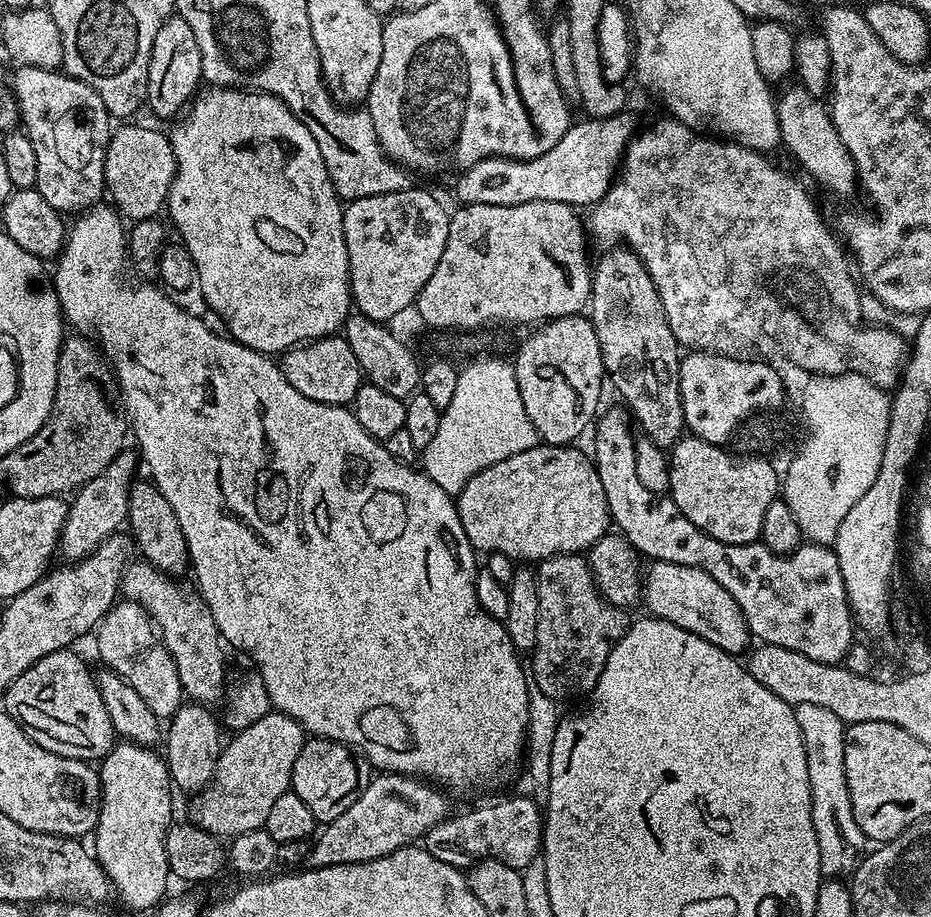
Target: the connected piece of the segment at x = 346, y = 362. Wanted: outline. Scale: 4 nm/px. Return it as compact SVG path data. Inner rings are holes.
M343 335L323 336L307 344L297 344L283 353L278 364L285 384L305 400L322 402L325 406L351 405L354 394L358 394L362 383L362 371L353 351Z

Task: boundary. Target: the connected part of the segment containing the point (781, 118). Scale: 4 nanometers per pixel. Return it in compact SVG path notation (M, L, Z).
M793 83L784 93L779 93L776 102L778 126L780 127L781 145L821 184L840 196L852 196L858 192L856 163L846 150L842 138L838 138L838 130L832 121L829 105L800 83Z

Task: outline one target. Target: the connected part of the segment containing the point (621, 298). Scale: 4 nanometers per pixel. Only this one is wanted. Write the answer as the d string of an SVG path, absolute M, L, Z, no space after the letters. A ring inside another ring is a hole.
M612 246L609 248L612 249L610 249L600 261L595 261L594 271L592 274L592 299L590 301L590 319L594 326L594 334L598 334L598 346L602 350L604 370L607 379L610 381L611 387L613 384L613 386L616 387L617 394L625 400L623 403L626 405L627 411L634 417L638 428L638 423L640 423L640 428L644 431L641 433L643 433L648 440L654 442L654 446L670 450L686 434L684 426L684 411L682 410L682 390L680 389L680 362L682 359L682 346L674 338L674 334L666 322L666 314L664 313L662 302L660 301L660 295L654 286L654 282L650 278L650 274L646 270L646 266L642 262L642 258L638 258L638 254L633 252L632 249L627 246Z

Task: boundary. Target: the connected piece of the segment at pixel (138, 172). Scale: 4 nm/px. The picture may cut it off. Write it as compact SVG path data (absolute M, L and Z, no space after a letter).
M136 122L125 123L128 124L125 128L117 127L108 140L106 166L104 167L104 187L107 199L111 201L121 217L135 222L153 219L159 213L156 211L159 208L161 211L167 205L168 191L176 177L176 159L174 158L171 139L165 133L163 136L156 128L147 128L144 124L132 123Z

